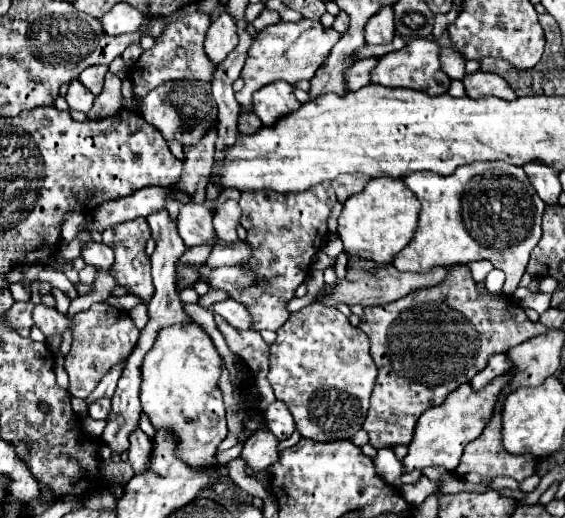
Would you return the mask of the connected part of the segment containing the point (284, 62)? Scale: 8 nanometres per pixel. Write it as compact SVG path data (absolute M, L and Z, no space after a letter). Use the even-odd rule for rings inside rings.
M299 20L299 22L279 22L263 32L259 32L257 38L253 38L245 68L243 68L243 80L245 88L235 93L235 98L240 106L240 113L253 112L253 92L275 82L285 80L289 84L295 84L299 80L311 80L315 76L317 68L321 68L335 46L335 42L341 38L339 32L333 28L325 28L319 20Z

